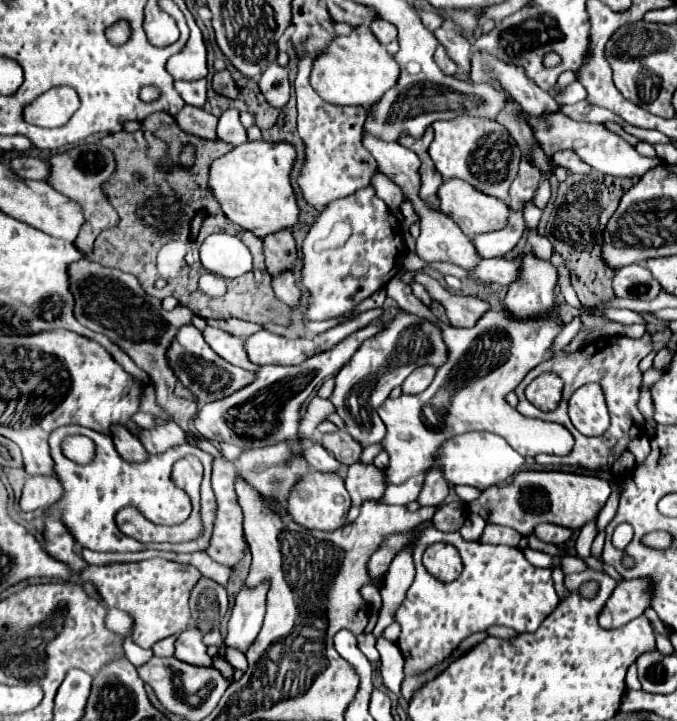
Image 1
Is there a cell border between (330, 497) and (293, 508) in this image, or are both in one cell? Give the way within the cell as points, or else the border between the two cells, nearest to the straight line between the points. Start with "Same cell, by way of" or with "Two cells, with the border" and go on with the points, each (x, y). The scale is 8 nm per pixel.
Same cell, by way of (312, 501)

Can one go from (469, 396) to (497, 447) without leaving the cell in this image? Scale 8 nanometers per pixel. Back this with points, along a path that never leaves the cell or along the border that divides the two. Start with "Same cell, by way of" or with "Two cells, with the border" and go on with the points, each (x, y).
Two cells, with the border (429, 471), (434, 455), (448, 439), (474, 431), (487, 431), (500, 435), (526, 459)

